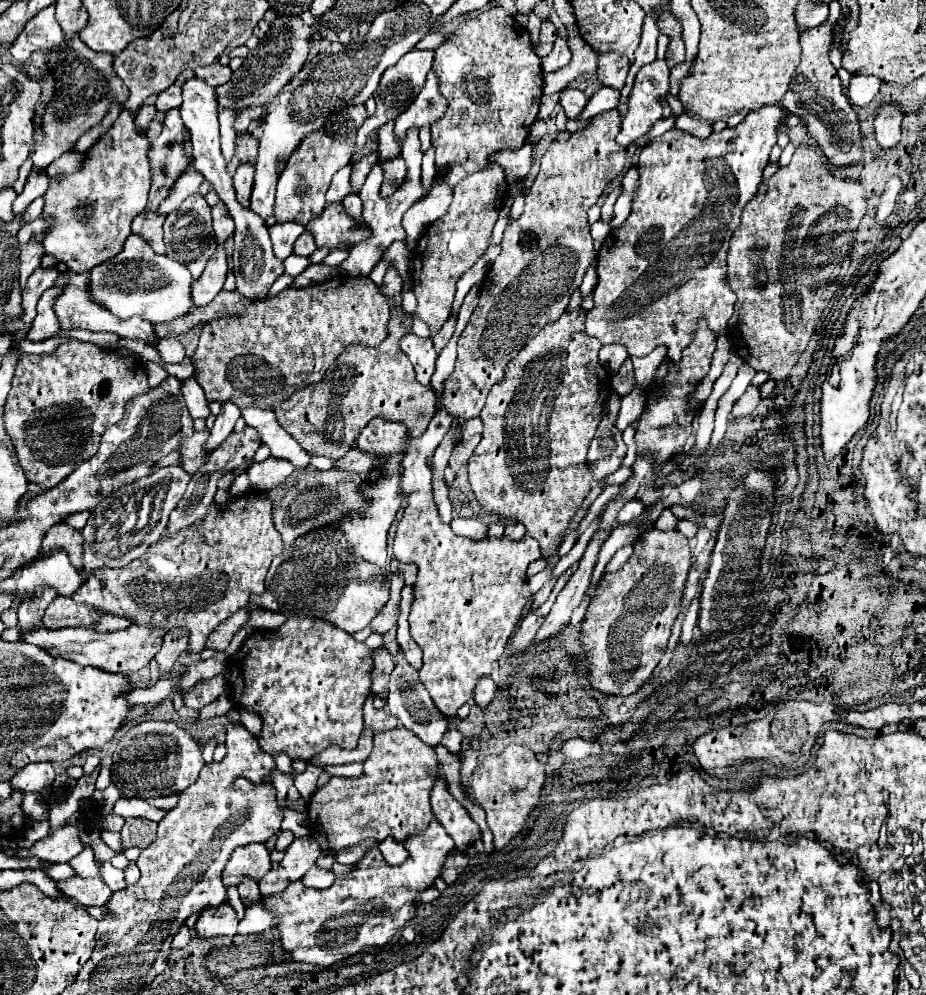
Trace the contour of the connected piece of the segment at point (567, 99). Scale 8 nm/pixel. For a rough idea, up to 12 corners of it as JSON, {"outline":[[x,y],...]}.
{"outline":[[567,86],[559,104],[567,118],[577,118],[587,104],[581,90]]}

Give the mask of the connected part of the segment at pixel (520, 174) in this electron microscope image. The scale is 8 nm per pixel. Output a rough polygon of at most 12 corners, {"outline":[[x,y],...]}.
{"outline":[[533,146],[501,152],[493,162],[505,170],[507,182],[525,178],[531,168]]}

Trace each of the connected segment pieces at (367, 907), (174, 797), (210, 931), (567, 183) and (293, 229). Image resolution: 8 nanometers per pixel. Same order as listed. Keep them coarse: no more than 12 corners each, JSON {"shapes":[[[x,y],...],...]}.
{"shapes":[[[431,820],[325,890],[265,898],[283,948],[331,966],[385,946],[453,846]],[[179,794],[153,798],[151,804],[161,810],[171,810],[179,802]],[[223,902],[201,912],[199,936],[231,936],[237,932],[236,911]],[[621,112],[551,142],[435,408],[479,416],[595,262]],[[295,222],[269,226],[273,252],[285,260],[305,228]]]}

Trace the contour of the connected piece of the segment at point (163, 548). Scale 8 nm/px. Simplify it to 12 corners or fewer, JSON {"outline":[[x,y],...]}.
{"outline":[[255,488],[91,572],[71,598],[187,628],[189,654],[263,594],[283,540]]}

